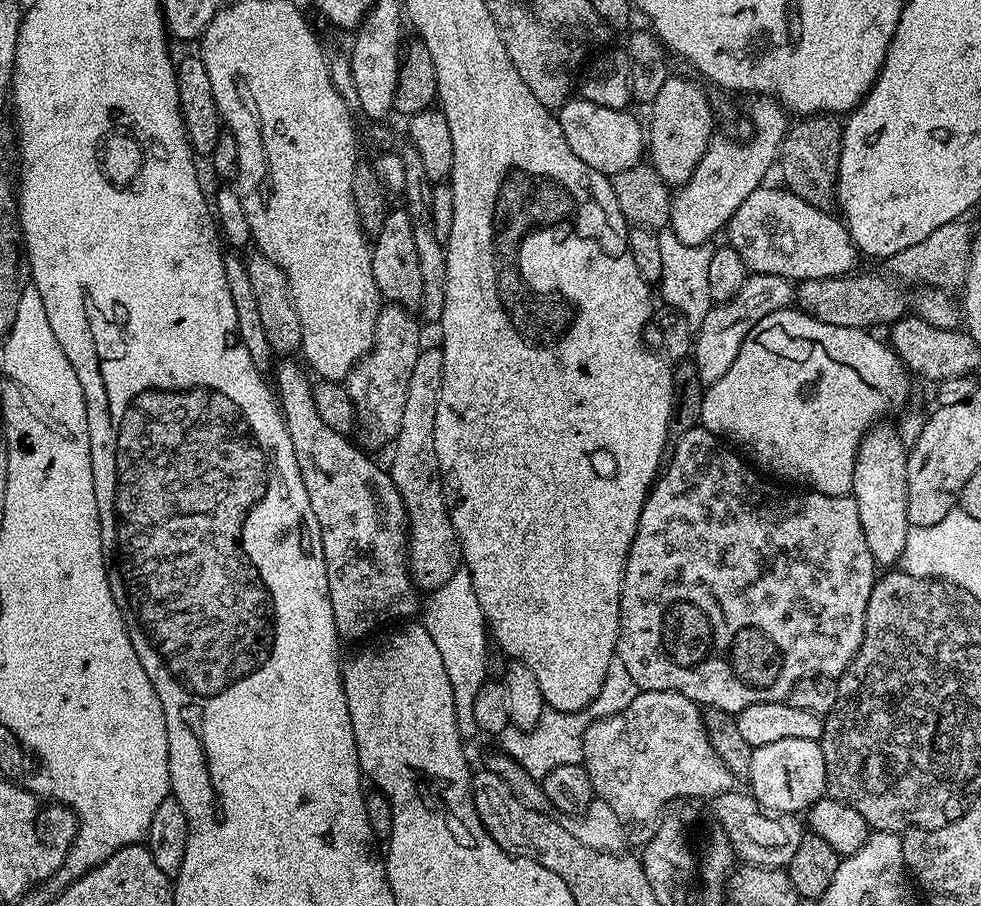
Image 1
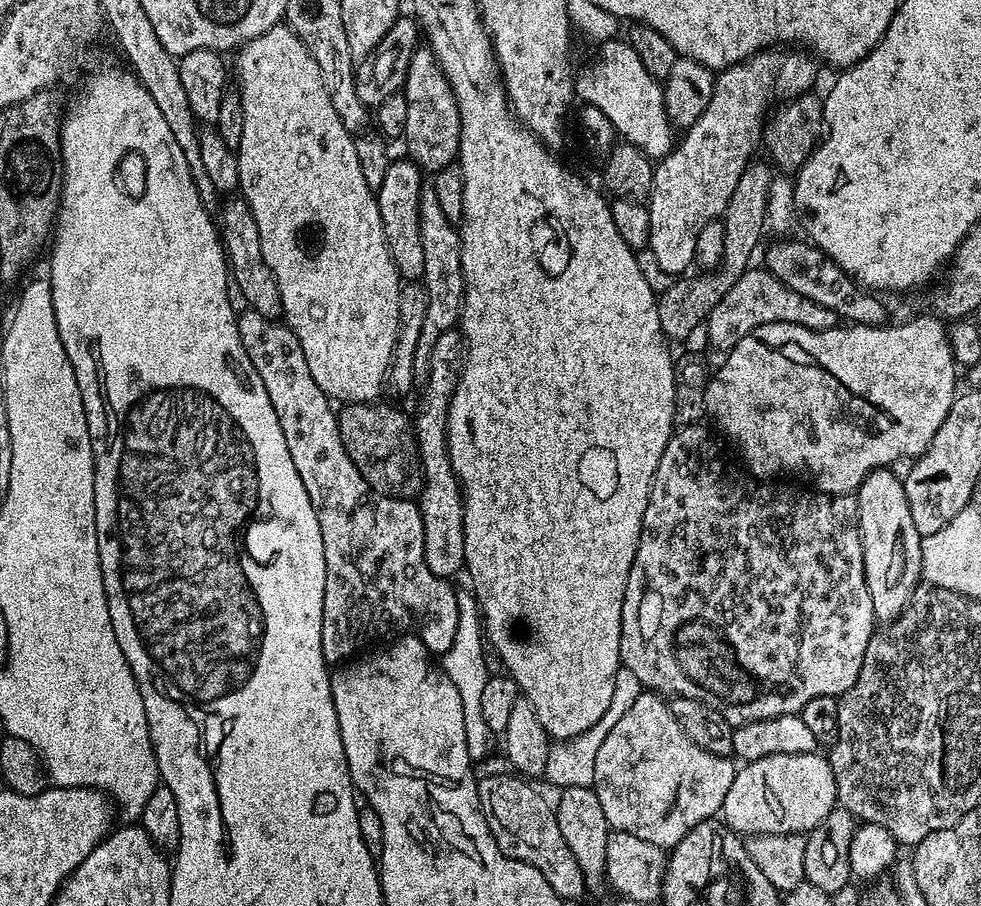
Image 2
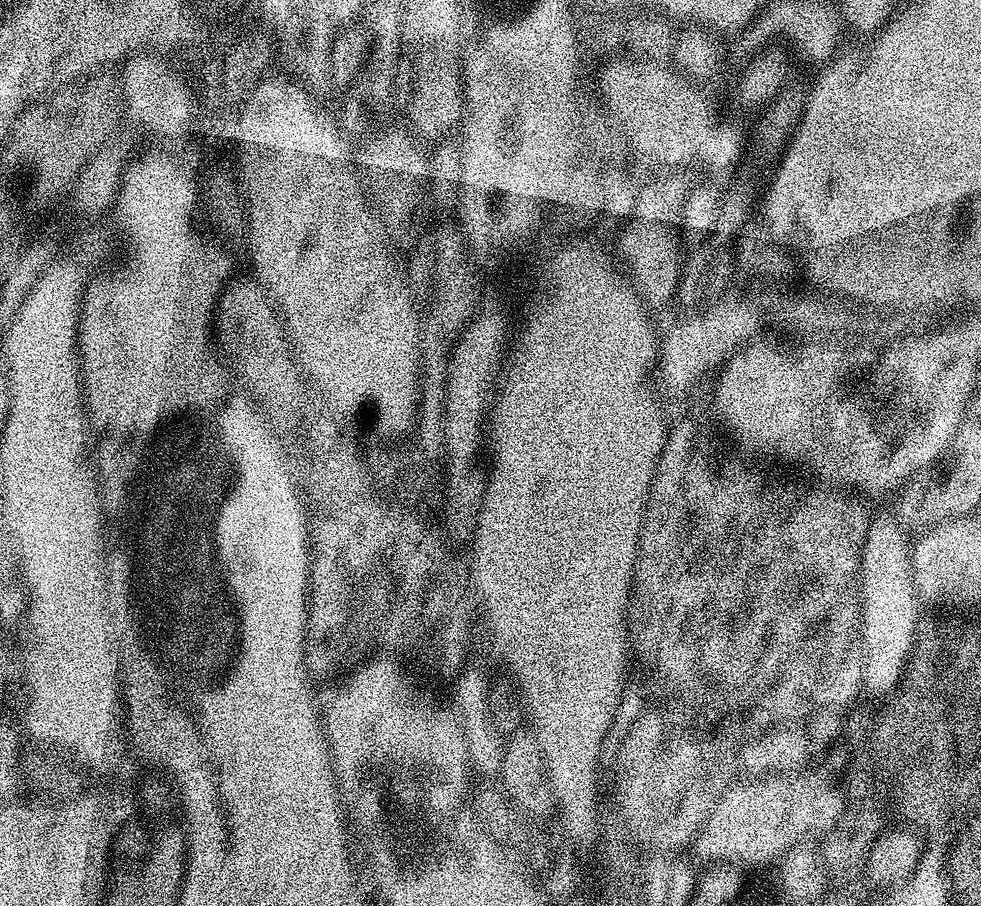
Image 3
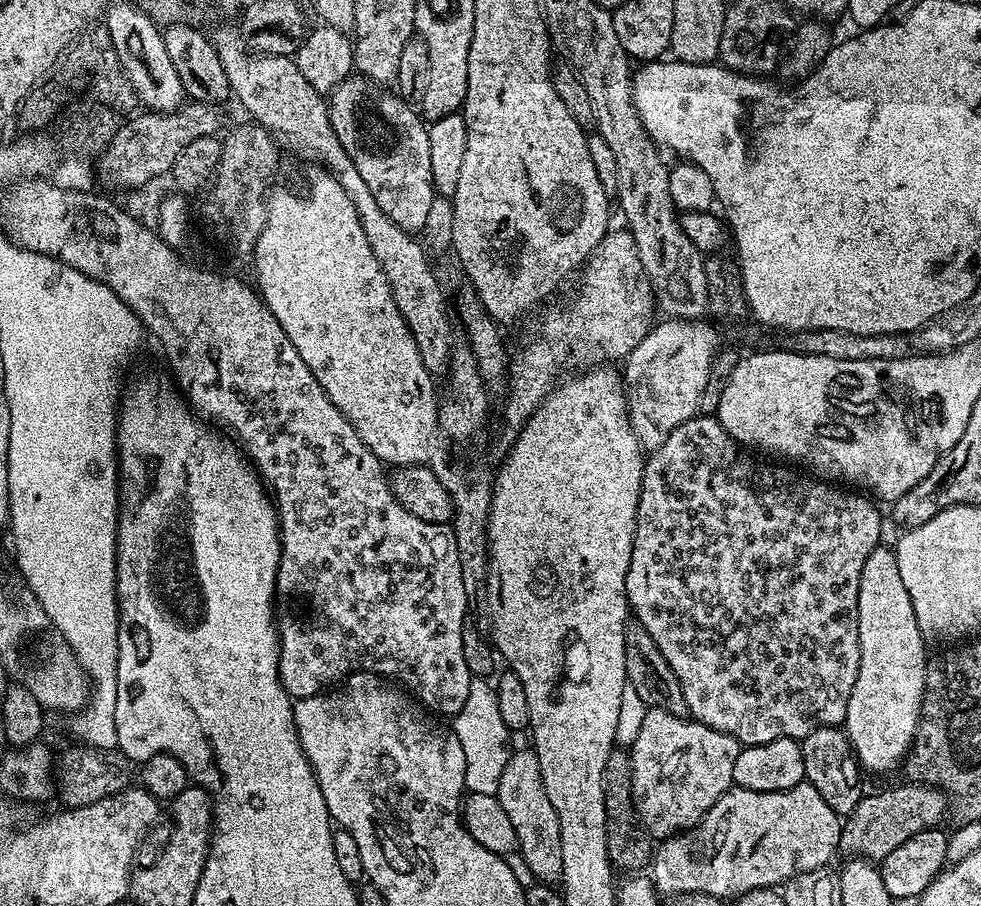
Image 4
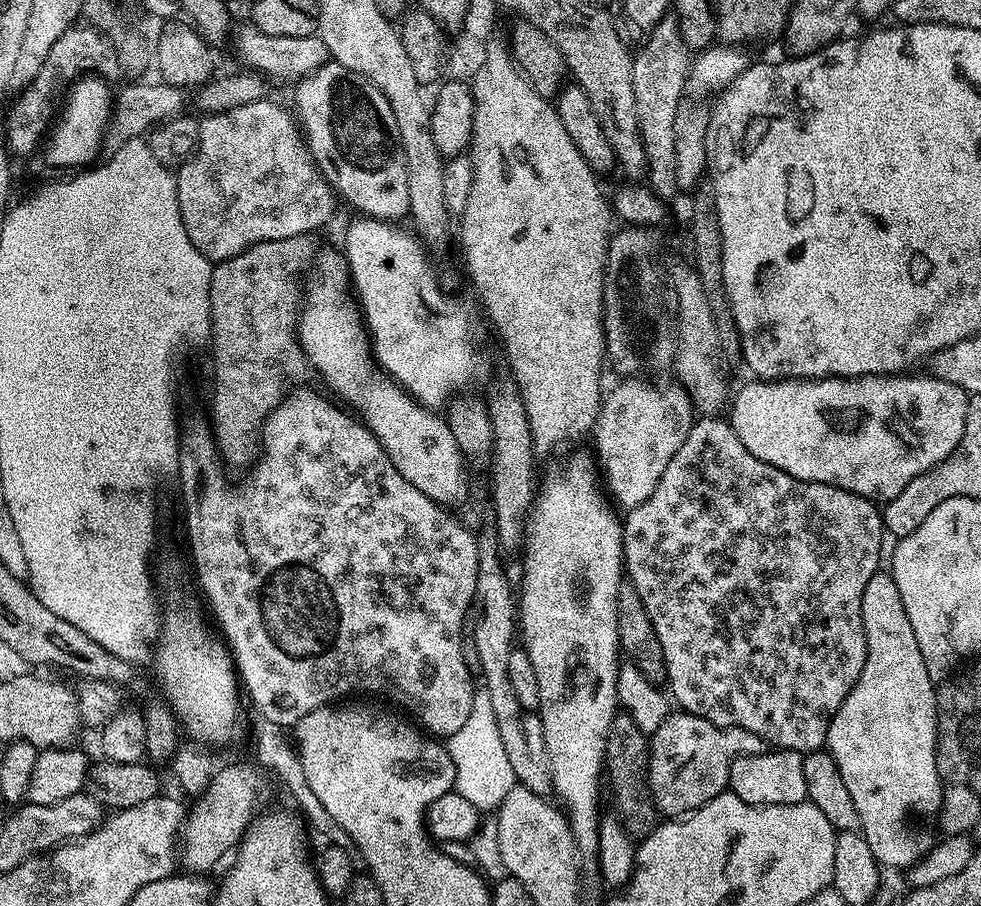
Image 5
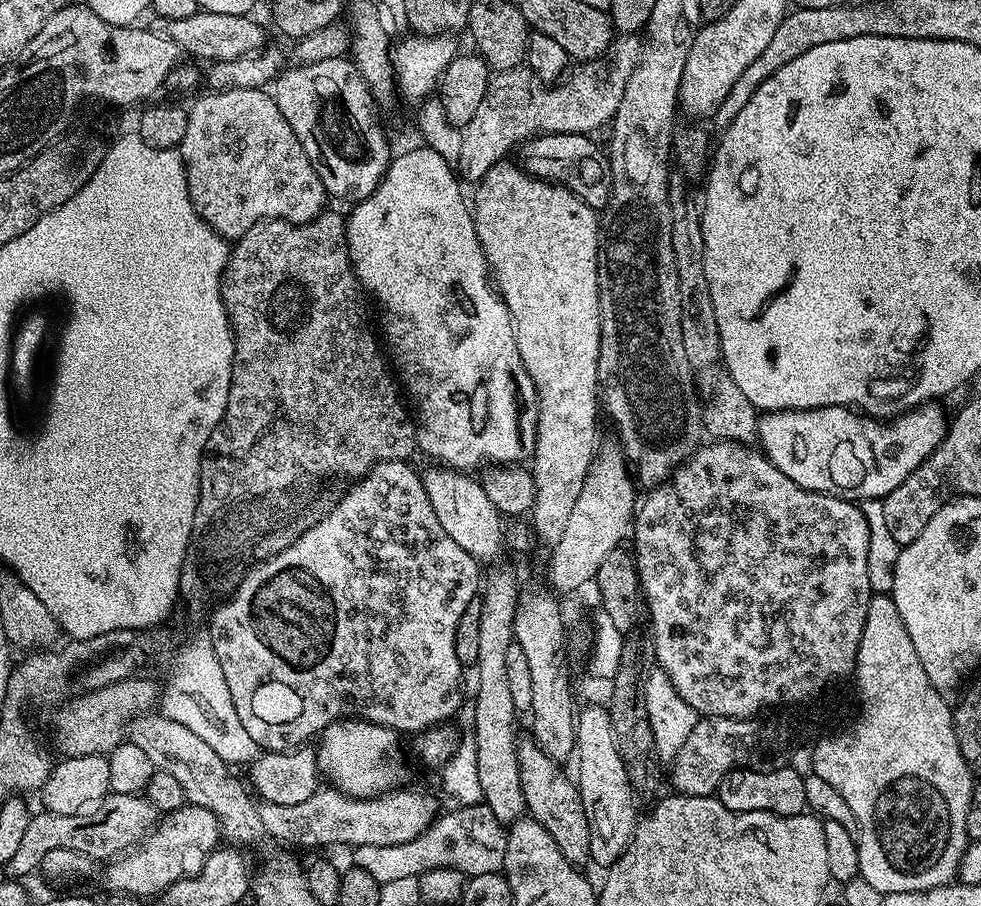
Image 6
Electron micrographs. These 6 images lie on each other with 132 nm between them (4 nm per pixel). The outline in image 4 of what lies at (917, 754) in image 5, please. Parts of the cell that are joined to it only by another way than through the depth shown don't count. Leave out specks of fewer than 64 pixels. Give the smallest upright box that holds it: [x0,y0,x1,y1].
[842,547,929,772]

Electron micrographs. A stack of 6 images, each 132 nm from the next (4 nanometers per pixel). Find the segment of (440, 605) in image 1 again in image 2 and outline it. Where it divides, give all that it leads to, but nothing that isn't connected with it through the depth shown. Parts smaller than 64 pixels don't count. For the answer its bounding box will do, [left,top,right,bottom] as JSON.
[442,590,494,761]

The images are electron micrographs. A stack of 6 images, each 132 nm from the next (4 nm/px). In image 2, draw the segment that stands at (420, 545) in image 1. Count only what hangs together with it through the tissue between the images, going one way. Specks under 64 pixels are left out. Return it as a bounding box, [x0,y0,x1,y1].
[414,328,464,578]

